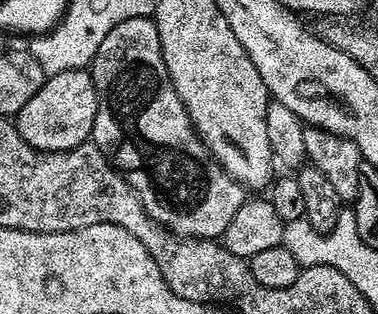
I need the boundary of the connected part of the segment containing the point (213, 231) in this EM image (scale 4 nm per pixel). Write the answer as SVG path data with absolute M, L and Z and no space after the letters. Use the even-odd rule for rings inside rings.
M139 16L130 18L126 22L118 22L118 26L114 26L114 30L110 30L110 34L106 34L106 38L102 38L102 46L98 46L98 54L94 54L90 71L94 86L98 90L98 114L94 118L91 143L96 144L98 150L102 150L105 158L112 163L112 167L123 174L125 182L138 194L146 214L150 214L150 218L154 218L154 222L170 229L175 236L186 236L198 240L216 240L223 237L226 226L230 226L230 218L234 218L234 214L238 214L238 206L242 206L245 202L246 189L212 157L212 151L205 146L204 139L197 134L196 127L192 125L186 106L182 102L182 98L178 98L178 90L174 90L174 82L166 70L166 58L162 56L162 42L158 38L155 19Z

